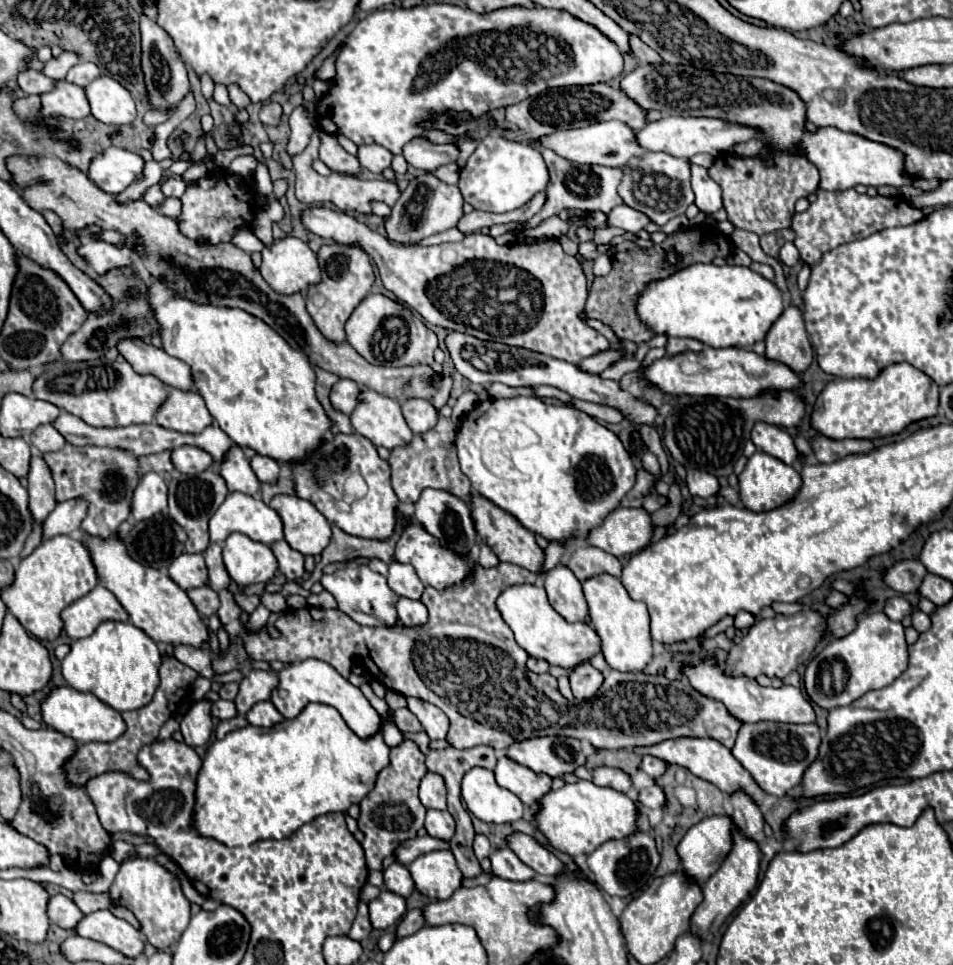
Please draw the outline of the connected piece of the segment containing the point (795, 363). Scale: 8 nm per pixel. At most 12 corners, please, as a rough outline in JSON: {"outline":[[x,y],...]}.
{"outline":[[787,306],[765,336],[765,354],[805,372],[813,348],[801,310]]}

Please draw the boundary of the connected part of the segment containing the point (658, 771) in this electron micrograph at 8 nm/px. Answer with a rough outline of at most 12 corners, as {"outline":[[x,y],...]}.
{"outline":[[643,756],[641,768],[651,776],[659,778],[667,764],[661,758]]}

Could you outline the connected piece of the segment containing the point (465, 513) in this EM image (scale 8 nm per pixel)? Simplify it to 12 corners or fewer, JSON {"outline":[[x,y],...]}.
{"outline":[[423,490],[415,520],[447,550],[475,546],[471,508],[443,490]]}

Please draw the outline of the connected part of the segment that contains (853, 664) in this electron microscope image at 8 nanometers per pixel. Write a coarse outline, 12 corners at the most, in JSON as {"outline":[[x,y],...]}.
{"outline":[[859,618],[807,666],[809,698],[833,710],[907,670],[901,622]]}

